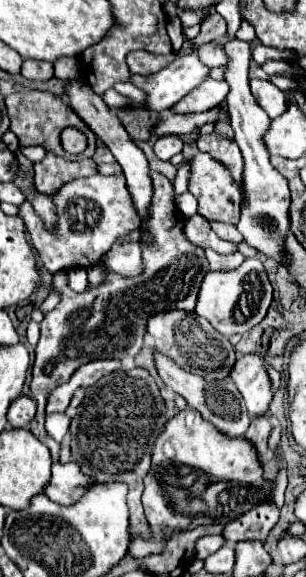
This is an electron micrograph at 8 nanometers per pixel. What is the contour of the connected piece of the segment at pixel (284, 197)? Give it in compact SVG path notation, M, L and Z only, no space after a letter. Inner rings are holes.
M232 40L226 42L226 56L230 58L228 62L228 72L226 72L226 82L230 86L230 94L228 94L228 106L230 106L230 120L232 120L232 130L234 130L234 140L238 142L242 156L244 156L244 172L242 172L242 190L244 190L244 198L242 198L242 216L238 222L238 230L244 234L246 242L256 248L258 252L266 254L268 258L276 260L278 264L286 266L284 262L284 254L286 254L286 234L290 232L290 188L288 188L288 180L270 164L268 158L268 148L264 142L264 136L270 128L270 118L268 114L254 102L254 96L250 92L248 86L248 60L252 54L252 44L250 42L242 42L242 40Z

